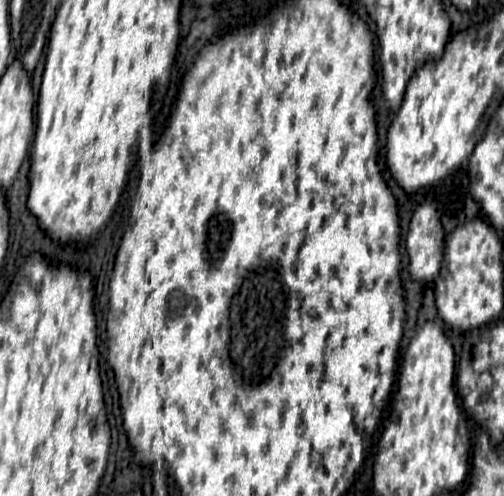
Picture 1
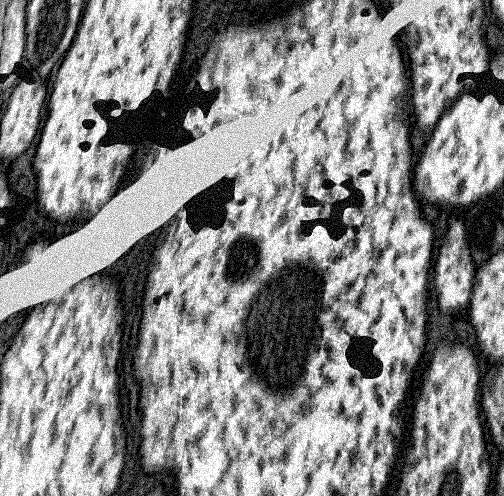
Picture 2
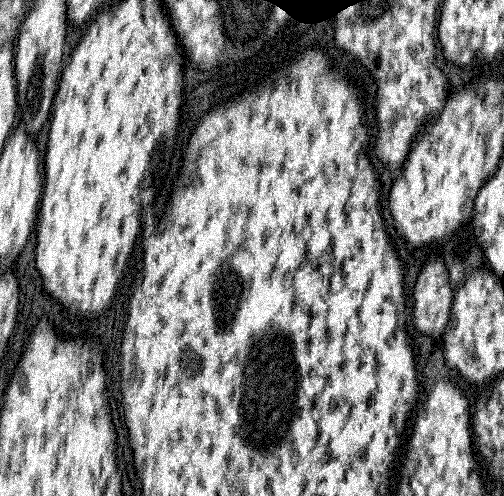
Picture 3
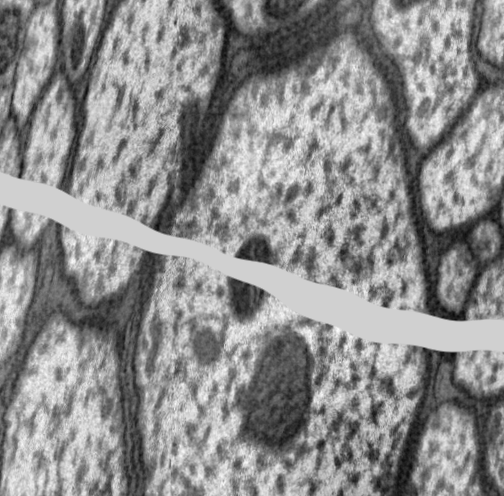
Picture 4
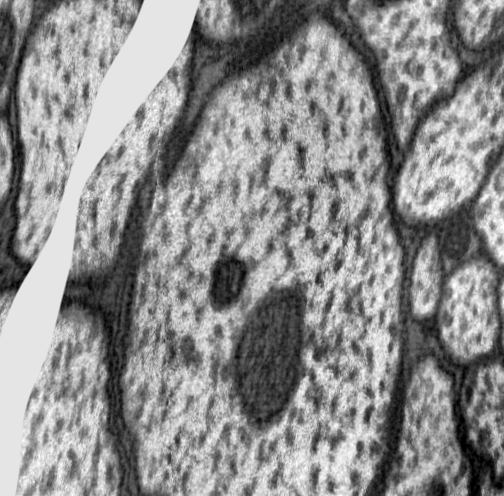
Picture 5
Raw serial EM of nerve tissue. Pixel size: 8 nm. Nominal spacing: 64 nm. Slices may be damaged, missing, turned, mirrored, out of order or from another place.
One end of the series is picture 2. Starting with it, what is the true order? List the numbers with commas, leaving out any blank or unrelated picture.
2, 5, 1, 3, 4

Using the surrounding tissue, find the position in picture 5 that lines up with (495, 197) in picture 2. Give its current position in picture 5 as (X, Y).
(468, 200)

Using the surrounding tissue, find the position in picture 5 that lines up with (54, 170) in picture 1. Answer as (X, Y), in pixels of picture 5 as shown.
(42, 213)

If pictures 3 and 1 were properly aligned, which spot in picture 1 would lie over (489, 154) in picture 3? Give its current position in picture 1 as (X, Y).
(488, 110)

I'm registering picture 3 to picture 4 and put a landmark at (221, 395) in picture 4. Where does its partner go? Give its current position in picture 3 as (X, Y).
(214, 410)

